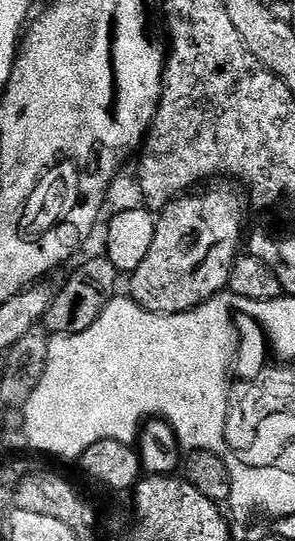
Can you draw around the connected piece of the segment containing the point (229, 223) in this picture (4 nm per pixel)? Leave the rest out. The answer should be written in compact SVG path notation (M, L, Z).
M218 186L203 194L187 192L181 198L173 198L160 211L152 248L148 248L140 268L128 278L128 294L137 306L157 314L179 314L194 310L229 287L232 264L244 246L242 225L248 207L243 191L238 190Z

